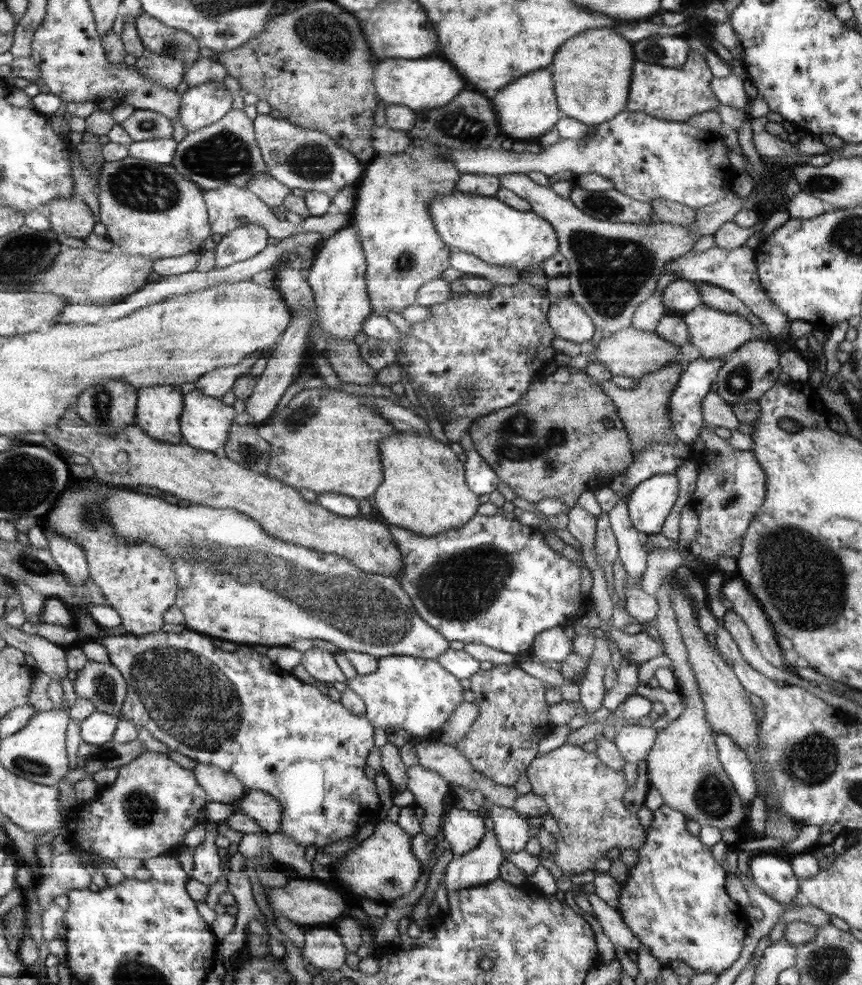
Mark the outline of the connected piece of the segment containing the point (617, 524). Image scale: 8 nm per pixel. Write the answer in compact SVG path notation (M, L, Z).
M619 496L618 504L608 512L610 526L619 546L618 556L629 576L643 576L650 552L643 543L647 536L636 531L628 513L627 503Z

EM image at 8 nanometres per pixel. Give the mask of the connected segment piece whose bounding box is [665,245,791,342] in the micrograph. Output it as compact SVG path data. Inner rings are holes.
M714 245L704 252L688 251L684 256L671 260L665 268L665 273L676 273L680 279L688 279L692 282L707 282L735 294L761 321L765 330L770 332L778 340L791 341L791 322L788 317L772 302L766 294L758 278L756 266L756 249L748 245L740 246L734 250L722 250Z

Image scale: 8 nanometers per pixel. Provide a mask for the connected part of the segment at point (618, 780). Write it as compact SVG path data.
M564 743L548 753L540 753L531 762L528 769L528 778L532 785L531 792L541 796L549 806L549 812L556 818L560 834L555 839L556 850L550 853L550 858L563 871L563 876L557 881L557 887L563 893L574 891L576 886L571 883L571 876L582 875L584 871L592 869L600 858L615 853L624 848L640 850L647 842L647 831L639 821L639 815L630 812L623 801L624 793L628 788L622 770L608 765L602 766L602 760L596 762L594 752L584 752L580 746Z

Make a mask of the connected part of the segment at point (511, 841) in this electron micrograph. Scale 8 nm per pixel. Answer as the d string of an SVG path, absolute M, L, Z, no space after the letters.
M493 805L489 816L494 822L494 832L500 848L508 852L520 852L531 839L530 821L519 811Z

